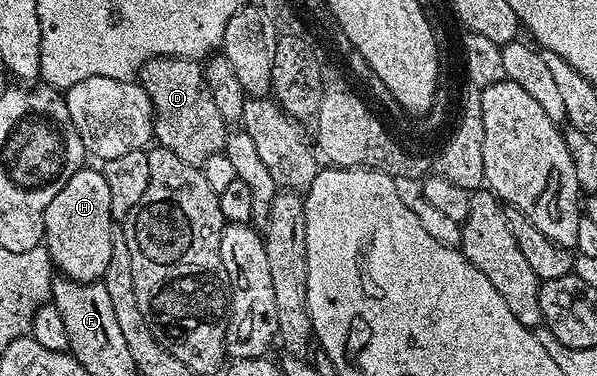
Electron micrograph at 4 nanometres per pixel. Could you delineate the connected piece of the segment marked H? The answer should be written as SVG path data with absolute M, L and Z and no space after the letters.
M85 167L70 175L66 187L54 195L50 207L44 212L44 240L52 264L63 276L72 281L100 281L106 267L110 267L114 222L110 215L110 186L106 184L103 172L99 168Z

